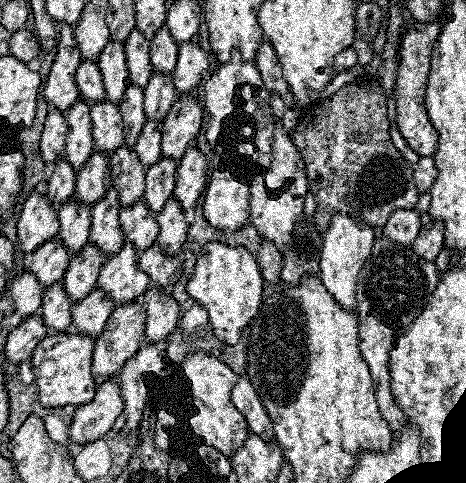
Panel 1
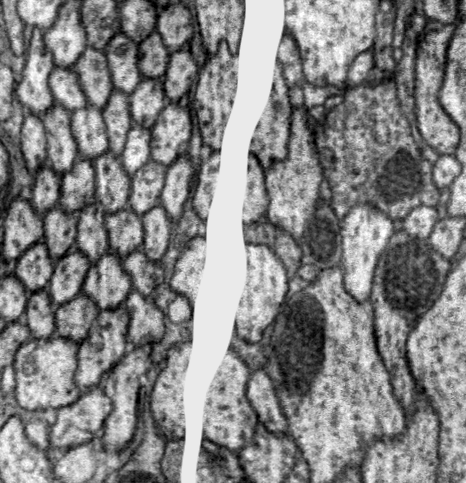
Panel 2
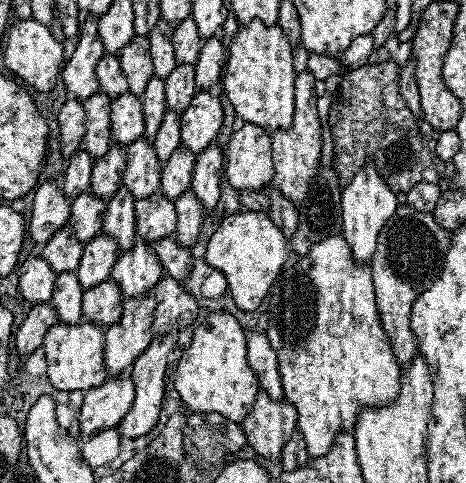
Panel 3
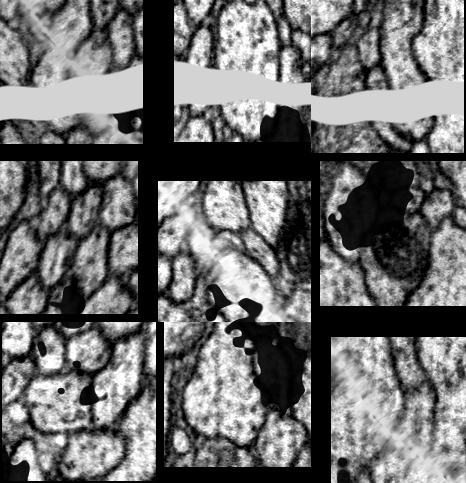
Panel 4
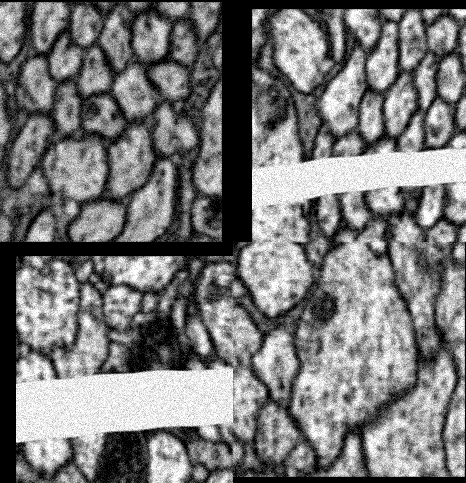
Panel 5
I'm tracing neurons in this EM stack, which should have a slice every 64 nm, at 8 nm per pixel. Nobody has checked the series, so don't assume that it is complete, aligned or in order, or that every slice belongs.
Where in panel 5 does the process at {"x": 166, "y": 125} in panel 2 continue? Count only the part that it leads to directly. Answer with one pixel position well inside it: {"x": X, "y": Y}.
{"x": 465, "y": 188}

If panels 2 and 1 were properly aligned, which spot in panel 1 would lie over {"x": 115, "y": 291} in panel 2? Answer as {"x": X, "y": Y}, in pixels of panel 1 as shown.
{"x": 131, "y": 293}

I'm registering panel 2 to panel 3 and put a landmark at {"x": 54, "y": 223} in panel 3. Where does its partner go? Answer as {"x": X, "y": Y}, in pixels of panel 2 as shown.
{"x": 24, "y": 248}

